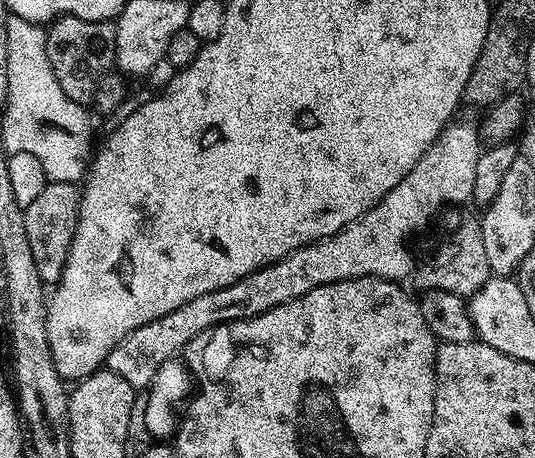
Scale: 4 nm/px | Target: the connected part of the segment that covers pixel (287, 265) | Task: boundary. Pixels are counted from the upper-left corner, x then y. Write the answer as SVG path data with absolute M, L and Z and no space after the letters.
M454 121L447 125L440 133L438 140L424 153L424 157L416 161L412 173L408 173L408 177L404 177L404 181L400 181L396 189L388 192L372 210L361 215L356 222L349 223L332 237L324 237L320 241L296 249L288 257L276 261L271 267L261 267L260 270L253 271L251 275L224 289L213 291L204 297L196 297L196 301L188 301L180 305L180 309L172 313L164 313L164 317L140 325L140 329L132 329L132 333L123 337L108 353L105 366L112 373L124 377L124 381L128 381L135 389L146 389L149 388L162 363L177 356L190 344L190 340L200 333L209 331L220 323L230 323L234 319L251 319L276 305L292 301L320 285L328 285L336 281L355 279L365 275L375 275L377 279L402 281L402 278L414 267L413 257L406 252L406 242L409 241L410 235L416 234L441 207L446 207L449 203L467 202L470 199L472 181L476 181L476 161L480 154L480 140L477 126L473 122L471 124L458 122Z

